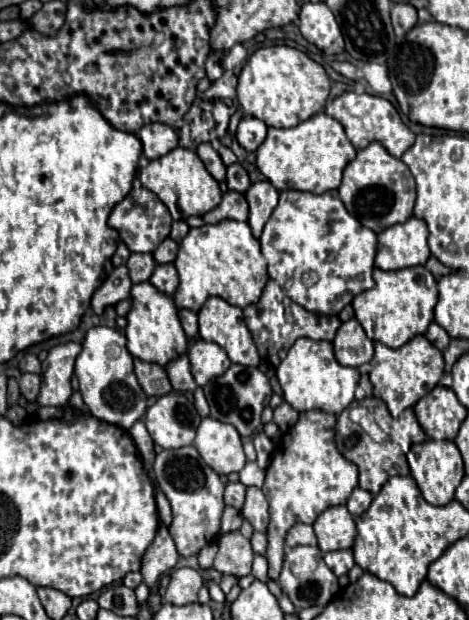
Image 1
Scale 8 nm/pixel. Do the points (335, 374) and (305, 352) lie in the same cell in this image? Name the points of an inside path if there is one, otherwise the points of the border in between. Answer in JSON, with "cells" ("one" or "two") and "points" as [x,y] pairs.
{"cells":"one","points":[[322,374],[310,361]]}

